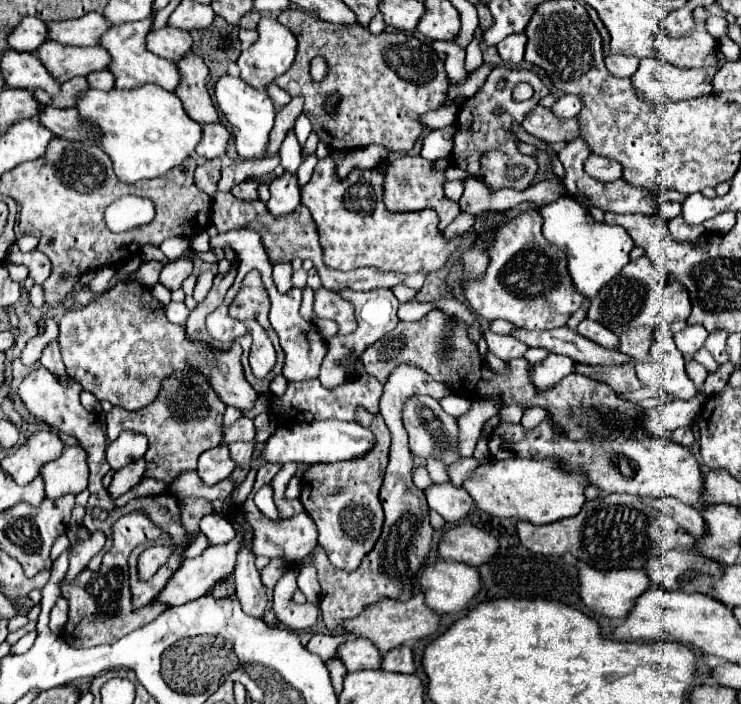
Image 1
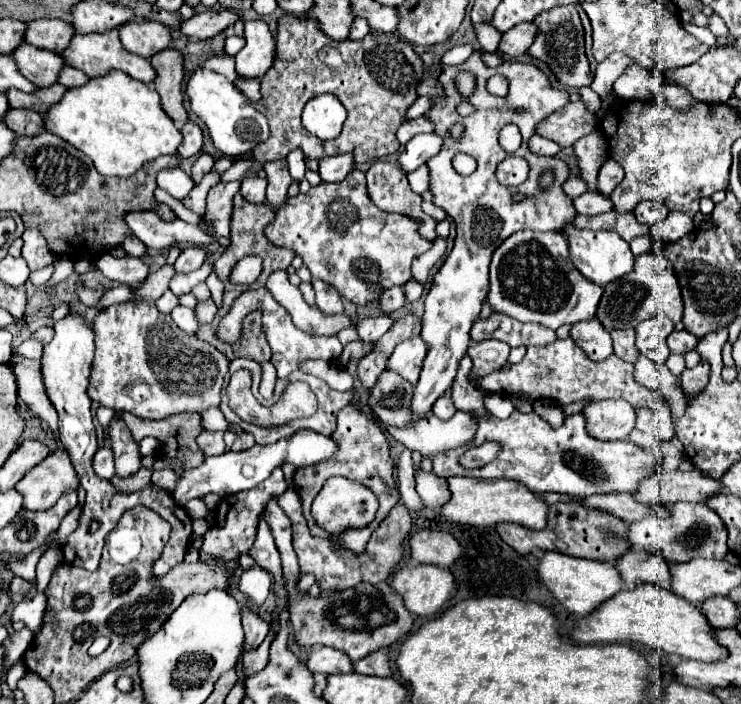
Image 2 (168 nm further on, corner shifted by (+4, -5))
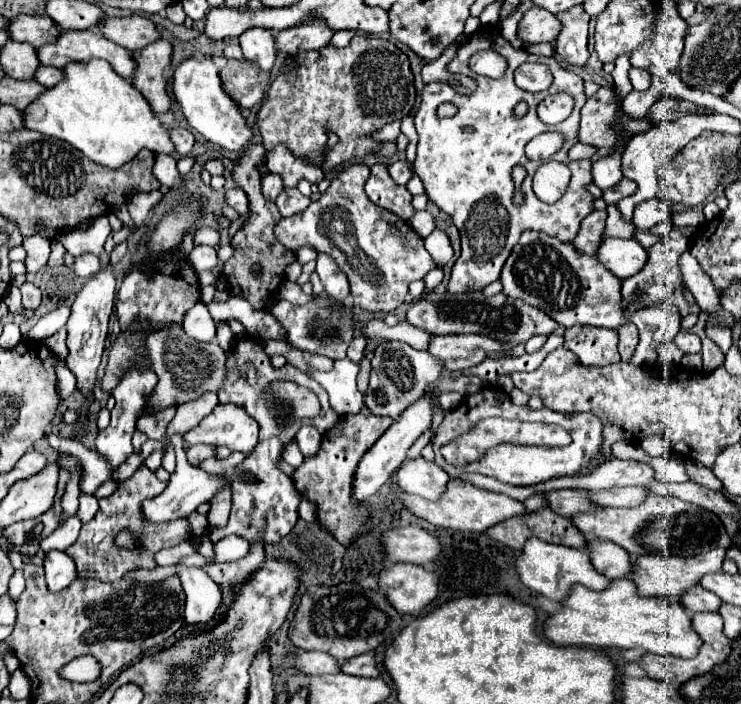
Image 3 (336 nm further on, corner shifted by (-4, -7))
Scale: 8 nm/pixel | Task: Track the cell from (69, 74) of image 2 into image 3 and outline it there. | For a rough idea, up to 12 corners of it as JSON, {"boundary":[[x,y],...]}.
{"boundary":[[38,66],[34,80],[54,86],[62,72],[52,66]]}

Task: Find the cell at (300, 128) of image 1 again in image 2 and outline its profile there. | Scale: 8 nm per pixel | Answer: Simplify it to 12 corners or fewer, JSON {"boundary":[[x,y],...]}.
{"boundary":[[294,148],[288,154],[292,180],[304,178],[304,152]]}

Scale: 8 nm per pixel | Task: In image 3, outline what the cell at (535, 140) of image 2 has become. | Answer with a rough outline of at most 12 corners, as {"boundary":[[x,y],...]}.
{"boundary":[[580,144],[572,146],[570,156],[576,160],[592,158],[596,146]]}

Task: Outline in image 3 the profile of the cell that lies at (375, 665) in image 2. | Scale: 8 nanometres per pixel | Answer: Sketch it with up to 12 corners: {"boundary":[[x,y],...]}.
{"boundary":[[374,654],[354,656],[340,670],[350,676],[378,678]]}

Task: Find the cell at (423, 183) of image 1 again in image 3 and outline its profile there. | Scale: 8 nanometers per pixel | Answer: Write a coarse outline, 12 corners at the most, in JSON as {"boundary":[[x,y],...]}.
{"boundary":[[386,164],[370,166],[364,190],[376,206],[414,216],[410,192]]}

